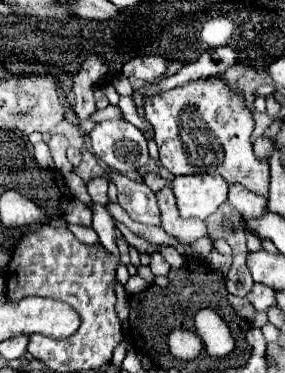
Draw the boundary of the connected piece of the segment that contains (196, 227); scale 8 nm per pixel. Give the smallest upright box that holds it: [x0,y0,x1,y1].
[157,188,207,244]

